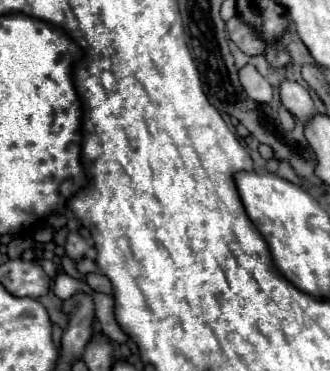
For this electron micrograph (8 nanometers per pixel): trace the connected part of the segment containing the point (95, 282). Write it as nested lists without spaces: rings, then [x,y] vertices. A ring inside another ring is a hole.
[[[91,272],[91,274],[85,274],[87,278],[87,286],[95,292],[105,292],[105,294],[111,294],[111,282],[107,276],[103,276],[101,272]]]

